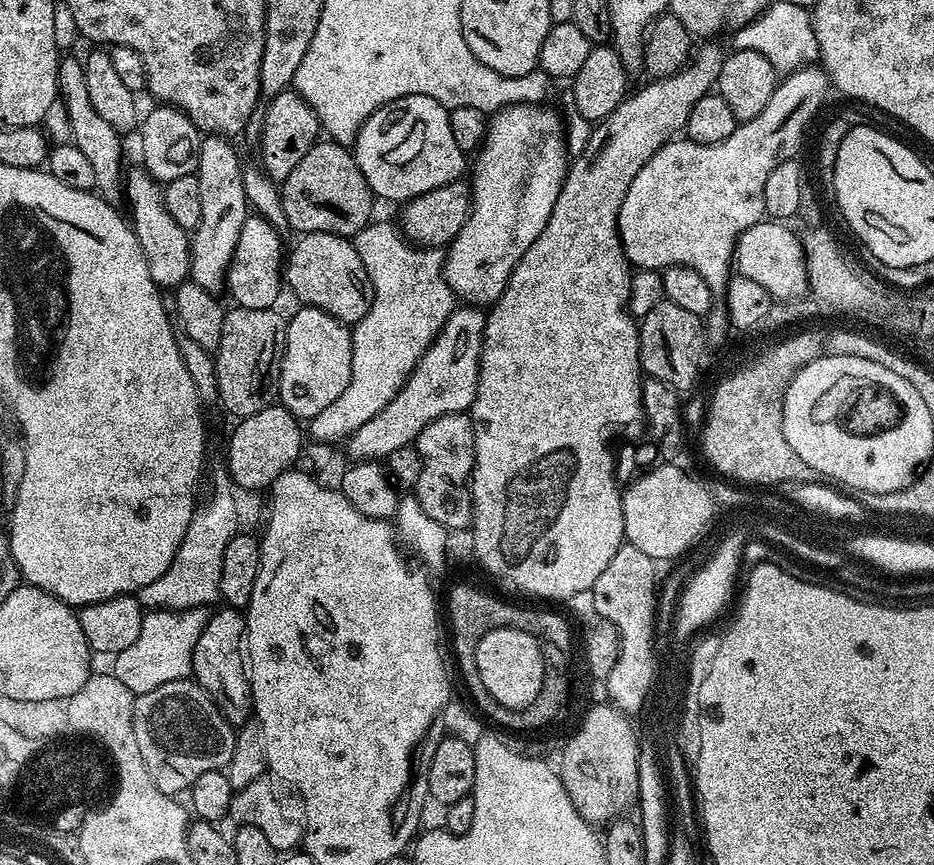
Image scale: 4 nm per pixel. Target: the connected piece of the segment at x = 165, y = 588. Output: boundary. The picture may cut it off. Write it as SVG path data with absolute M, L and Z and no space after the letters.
M227 487L220 488L205 504L203 501L193 512L190 526L178 546L178 554L174 554L174 562L170 562L170 570L166 570L162 578L150 582L150 586L142 586L138 594L141 608L145 610L169 608L171 612L181 612L215 605L220 600L222 554L226 554L230 538L237 536L240 531L231 491Z

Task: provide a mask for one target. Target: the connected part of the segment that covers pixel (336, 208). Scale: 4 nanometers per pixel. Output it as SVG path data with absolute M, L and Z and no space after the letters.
M324 138L316 143L306 158L302 158L302 162L290 170L279 189L288 228L296 231L296 234L325 232L354 238L373 219L372 187L366 182L355 155L334 140Z

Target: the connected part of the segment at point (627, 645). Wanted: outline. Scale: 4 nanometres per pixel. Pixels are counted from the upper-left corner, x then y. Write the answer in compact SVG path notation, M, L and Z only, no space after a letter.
M627 542L621 544L618 554L610 558L610 566L598 574L592 592L598 617L614 625L620 636L620 653L614 670L610 670L606 681L607 699L625 714L636 714L636 705L647 689L654 685L656 656L652 653L652 640L656 627L658 581L657 561L652 560L638 546Z

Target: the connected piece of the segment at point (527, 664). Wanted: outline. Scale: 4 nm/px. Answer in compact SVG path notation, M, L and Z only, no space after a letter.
M490 630L478 642L476 651L478 674L482 678L482 686L505 708L525 708L538 698L544 681L546 652L541 641L530 634L522 634L522 630Z

